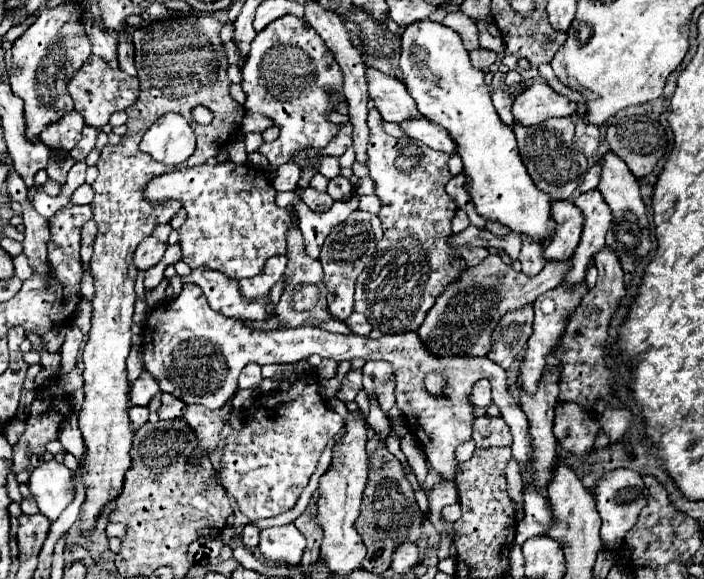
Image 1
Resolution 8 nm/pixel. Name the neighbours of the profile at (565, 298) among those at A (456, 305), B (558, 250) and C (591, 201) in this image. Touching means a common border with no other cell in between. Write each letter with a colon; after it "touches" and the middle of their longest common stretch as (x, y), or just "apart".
A: touches (545, 291)
B: apart
C: touches (572, 283)

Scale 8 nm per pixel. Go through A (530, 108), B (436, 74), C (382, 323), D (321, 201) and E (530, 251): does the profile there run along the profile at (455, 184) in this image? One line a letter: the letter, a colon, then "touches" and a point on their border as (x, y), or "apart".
A: apart
B: touches (468, 190)
C: touches (450, 195)
D: apart
E: apart

